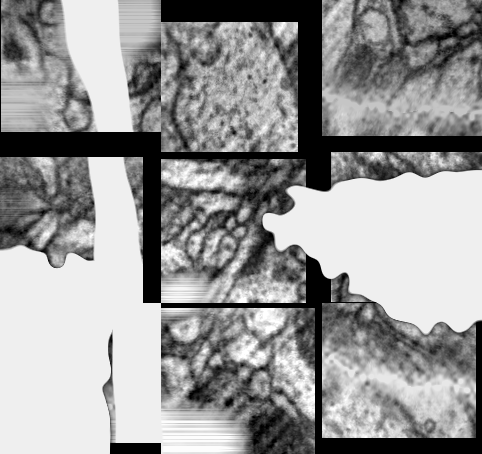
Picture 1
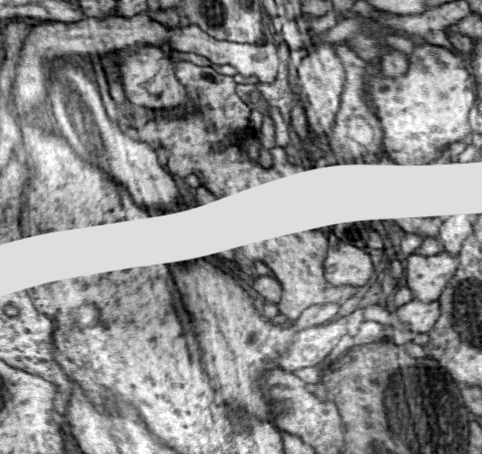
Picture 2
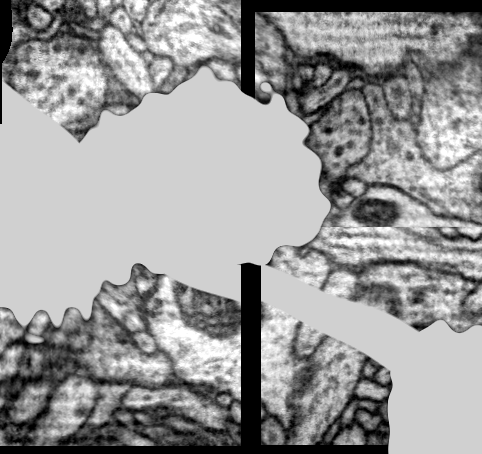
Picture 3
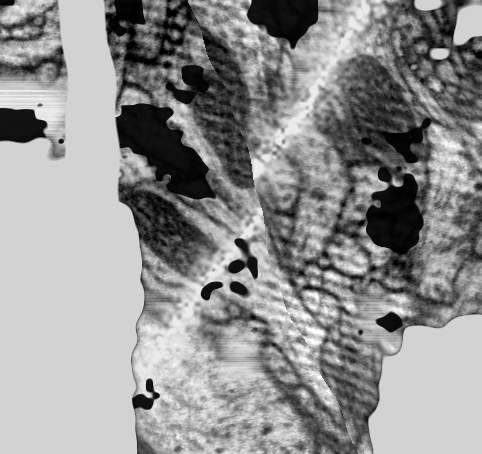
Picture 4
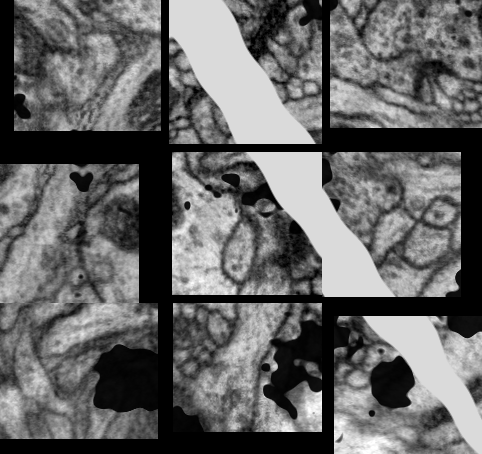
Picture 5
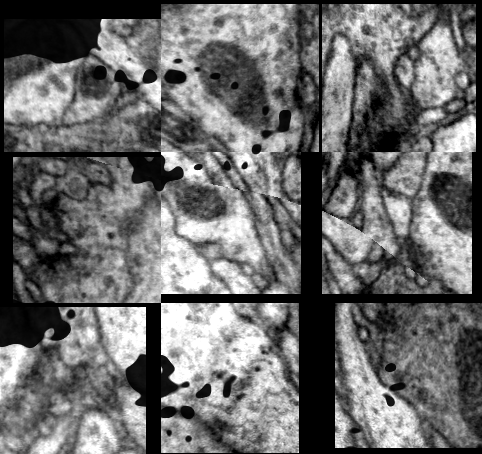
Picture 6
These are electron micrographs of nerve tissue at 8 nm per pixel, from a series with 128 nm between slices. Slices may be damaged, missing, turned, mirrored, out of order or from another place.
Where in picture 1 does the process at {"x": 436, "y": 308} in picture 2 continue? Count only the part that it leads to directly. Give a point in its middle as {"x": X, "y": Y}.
{"x": 248, "y": 349}

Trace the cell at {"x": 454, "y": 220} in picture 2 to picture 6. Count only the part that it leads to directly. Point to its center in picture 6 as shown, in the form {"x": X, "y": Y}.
{"x": 404, "y": 178}

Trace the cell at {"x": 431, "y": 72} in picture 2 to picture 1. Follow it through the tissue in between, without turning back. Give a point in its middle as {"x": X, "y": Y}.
{"x": 441, "y": 0}

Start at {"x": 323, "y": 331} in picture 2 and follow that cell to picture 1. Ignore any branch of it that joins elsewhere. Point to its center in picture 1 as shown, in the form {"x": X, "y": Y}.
{"x": 79, "y": 241}

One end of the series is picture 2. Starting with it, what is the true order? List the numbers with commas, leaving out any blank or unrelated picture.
2, 1, 6, 4, 3, 5

